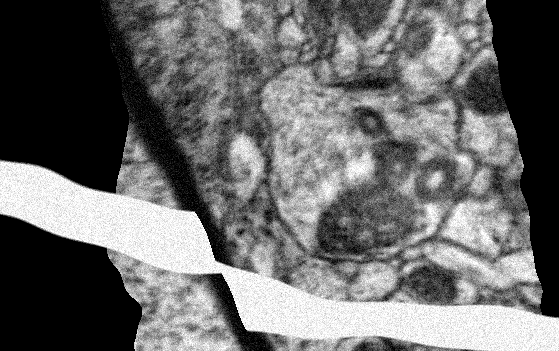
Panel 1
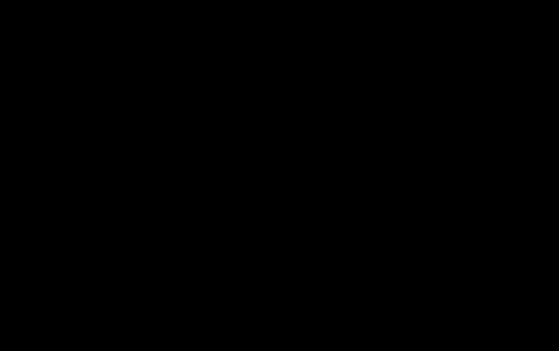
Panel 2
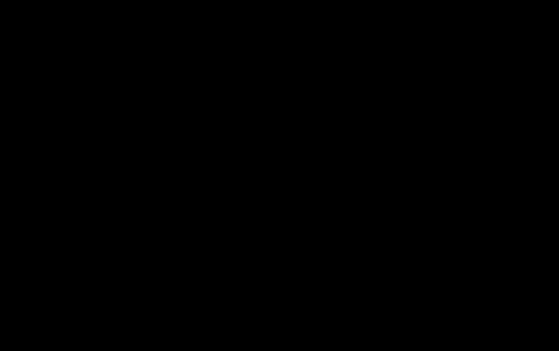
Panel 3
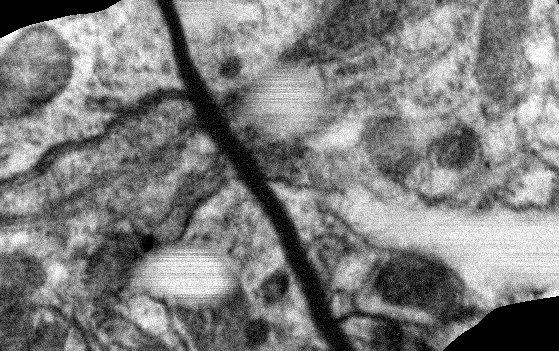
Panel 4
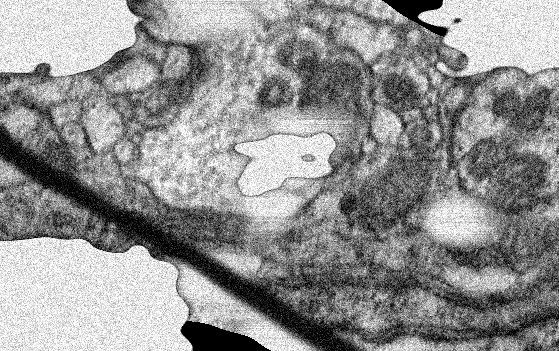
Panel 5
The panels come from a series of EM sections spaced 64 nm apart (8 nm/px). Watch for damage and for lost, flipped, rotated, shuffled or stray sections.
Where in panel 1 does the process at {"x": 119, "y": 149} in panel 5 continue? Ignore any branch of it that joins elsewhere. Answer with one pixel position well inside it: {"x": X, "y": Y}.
{"x": 290, "y": 57}

